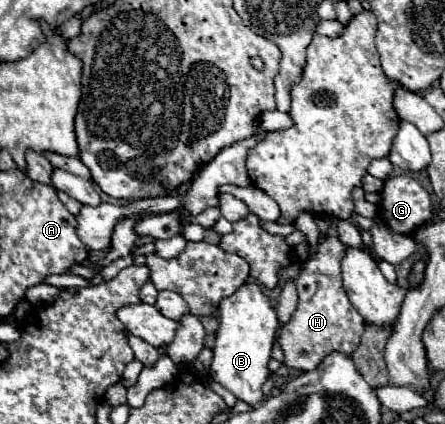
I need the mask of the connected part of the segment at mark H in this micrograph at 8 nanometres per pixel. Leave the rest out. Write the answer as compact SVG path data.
M328 237L318 245L314 257L310 257L296 281L298 289L298 307L288 325L280 329L280 345L284 349L284 363L292 369L310 371L316 369L322 357L330 351L342 351L350 355L364 333L364 319L356 307L348 301L348 295L342 287L340 261L342 261L342 241L338 237Z

